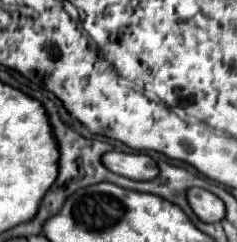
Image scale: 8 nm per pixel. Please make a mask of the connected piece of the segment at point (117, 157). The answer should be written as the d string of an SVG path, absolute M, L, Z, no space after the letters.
M111 150L107 152L107 156L103 156L103 164L107 164L111 172L131 180L153 180L159 174L157 164L147 154L127 154Z

